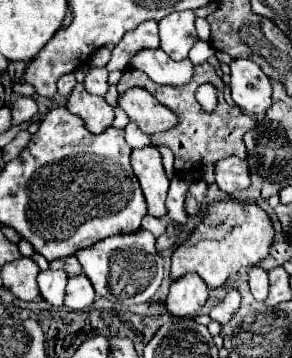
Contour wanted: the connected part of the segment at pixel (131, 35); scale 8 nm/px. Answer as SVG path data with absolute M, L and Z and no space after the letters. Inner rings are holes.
M147 20L147 22L139 24L135 30L127 32L123 36L123 40L113 48L113 56L105 68L109 72L125 70L129 66L131 56L143 48L159 48L159 34L157 34L155 20Z

